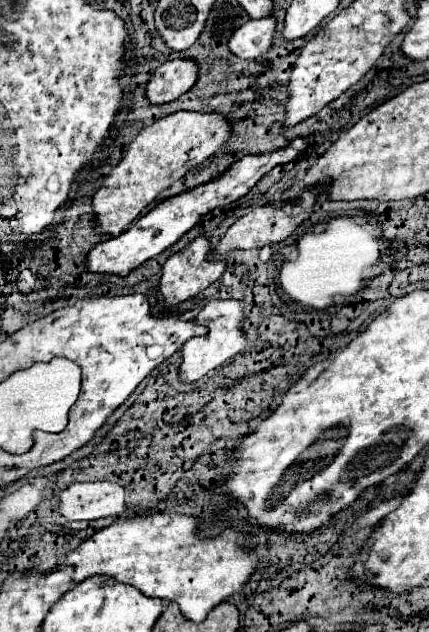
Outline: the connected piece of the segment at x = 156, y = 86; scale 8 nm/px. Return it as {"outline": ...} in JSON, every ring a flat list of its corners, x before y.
{"outline":[[172,59,160,65,148,81,146,97,150,103,168,103,194,87,198,79,198,63,194,59]]}

